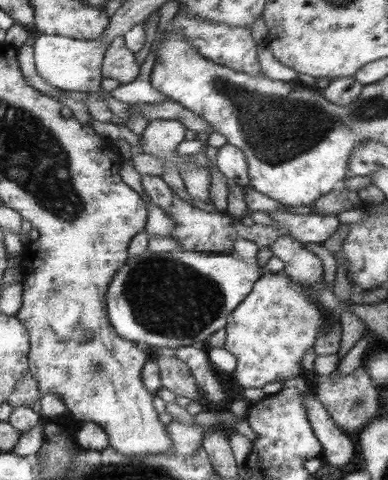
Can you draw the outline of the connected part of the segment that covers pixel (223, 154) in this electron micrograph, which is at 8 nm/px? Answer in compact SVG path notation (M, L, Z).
M227 143L219 146L215 159L217 169L227 180L231 179L240 187L248 185L247 162L243 152L238 147Z

